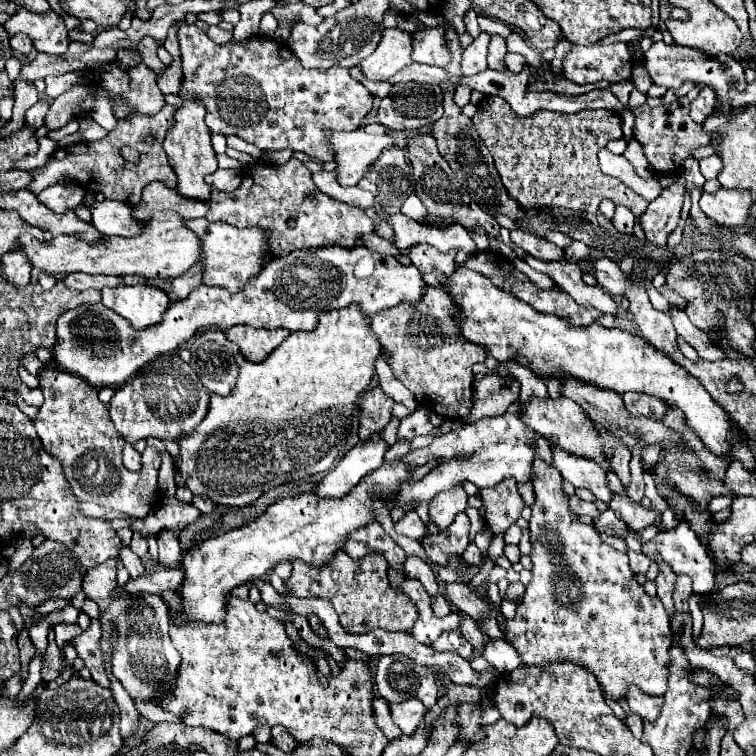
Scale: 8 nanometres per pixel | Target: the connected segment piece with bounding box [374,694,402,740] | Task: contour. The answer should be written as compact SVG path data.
M374 694L374 720L378 722L378 728L386 734L388 740L394 740L394 738L402 736L400 728L396 728L390 720L390 710L388 710L386 700L382 700L378 694Z

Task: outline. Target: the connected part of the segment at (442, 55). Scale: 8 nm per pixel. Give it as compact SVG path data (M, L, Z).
M444 24L436 28L422 26L422 30L412 32L412 60L430 64L430 66L446 66L452 60L450 46L446 44L446 28Z

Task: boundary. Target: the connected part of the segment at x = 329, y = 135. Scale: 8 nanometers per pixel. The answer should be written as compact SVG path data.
M360 128L352 132L326 132L326 140L334 152L334 172L340 186L356 186L380 152L396 144L388 134L372 136Z

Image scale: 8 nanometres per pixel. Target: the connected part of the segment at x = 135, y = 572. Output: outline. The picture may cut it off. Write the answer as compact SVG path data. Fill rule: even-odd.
M122 546L120 560L122 560L124 568L128 570L130 578L134 578L134 576L140 576L140 574L144 572L144 564L140 562L140 558L138 558L138 556L134 556L134 552L132 552L128 546Z

